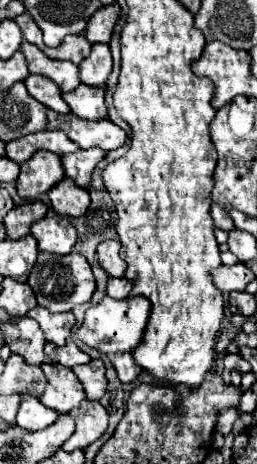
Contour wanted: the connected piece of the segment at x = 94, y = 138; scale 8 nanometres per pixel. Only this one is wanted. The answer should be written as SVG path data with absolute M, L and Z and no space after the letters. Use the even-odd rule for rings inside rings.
M47 110L49 116L49 128L63 130L79 148L101 148L105 152L117 150L125 144L127 134L123 128L113 124L109 118L105 120L81 120L79 116L71 114L55 114L53 110Z

